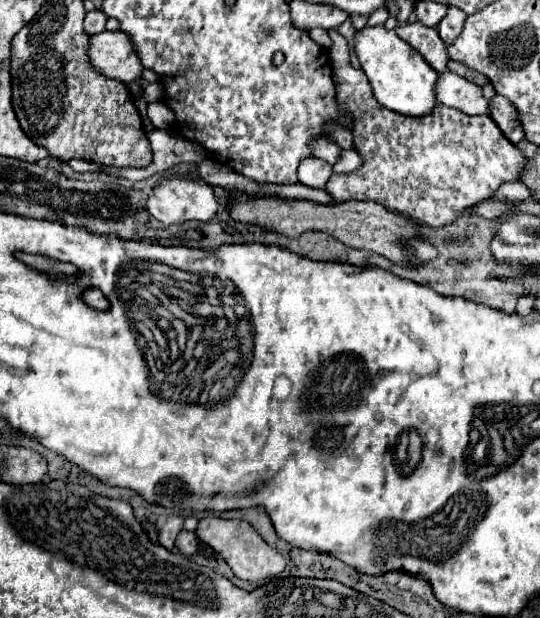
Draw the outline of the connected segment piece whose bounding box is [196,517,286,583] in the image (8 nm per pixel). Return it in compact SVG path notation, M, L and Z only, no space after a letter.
M204 517L198 523L196 535L208 543L214 551L218 551L226 563L232 567L234 575L240 579L248 579L252 583L262 583L264 579L274 579L278 577L284 567L286 561L284 557L272 549L260 535L258 531L248 523L248 521L238 521L238 519L220 519L220 517Z

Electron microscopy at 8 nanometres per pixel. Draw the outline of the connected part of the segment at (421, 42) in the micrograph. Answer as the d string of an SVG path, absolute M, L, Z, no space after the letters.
M408 23L394 29L396 35L416 49L432 69L444 73L448 67L448 51L444 41L438 35L436 27L424 27L422 23Z

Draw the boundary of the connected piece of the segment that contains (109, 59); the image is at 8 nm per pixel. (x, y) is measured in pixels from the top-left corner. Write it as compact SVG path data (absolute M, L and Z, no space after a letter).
M102 31L100 35L94 35L90 61L96 65L96 71L120 79L122 83L134 83L144 71L132 39L124 31Z

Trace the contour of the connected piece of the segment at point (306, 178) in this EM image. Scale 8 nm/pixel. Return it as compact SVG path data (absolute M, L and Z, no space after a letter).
M306 157L300 161L300 167L298 167L298 181L308 185L308 187L324 187L324 183L330 179L332 175L332 165L324 159L318 159L318 157Z

